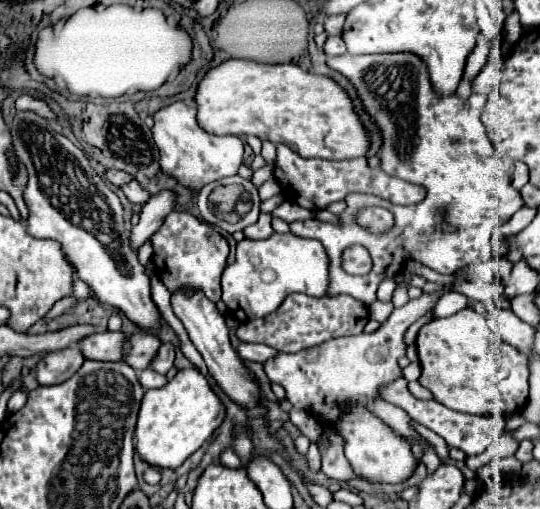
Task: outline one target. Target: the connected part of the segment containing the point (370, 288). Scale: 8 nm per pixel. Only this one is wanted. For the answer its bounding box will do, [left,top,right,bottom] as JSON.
[290,52,524,306]

